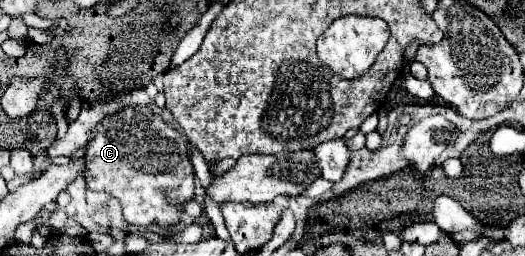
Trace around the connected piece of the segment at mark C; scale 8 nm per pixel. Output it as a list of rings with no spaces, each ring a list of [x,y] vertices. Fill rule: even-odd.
[[[146,105],[124,107],[104,117],[94,129],[86,145],[86,185],[92,191],[104,191],[122,205],[124,219],[130,225],[148,227],[158,223],[168,229],[178,225],[182,205],[194,199],[194,167],[188,157],[186,139],[168,125],[160,113],[152,113]]]

